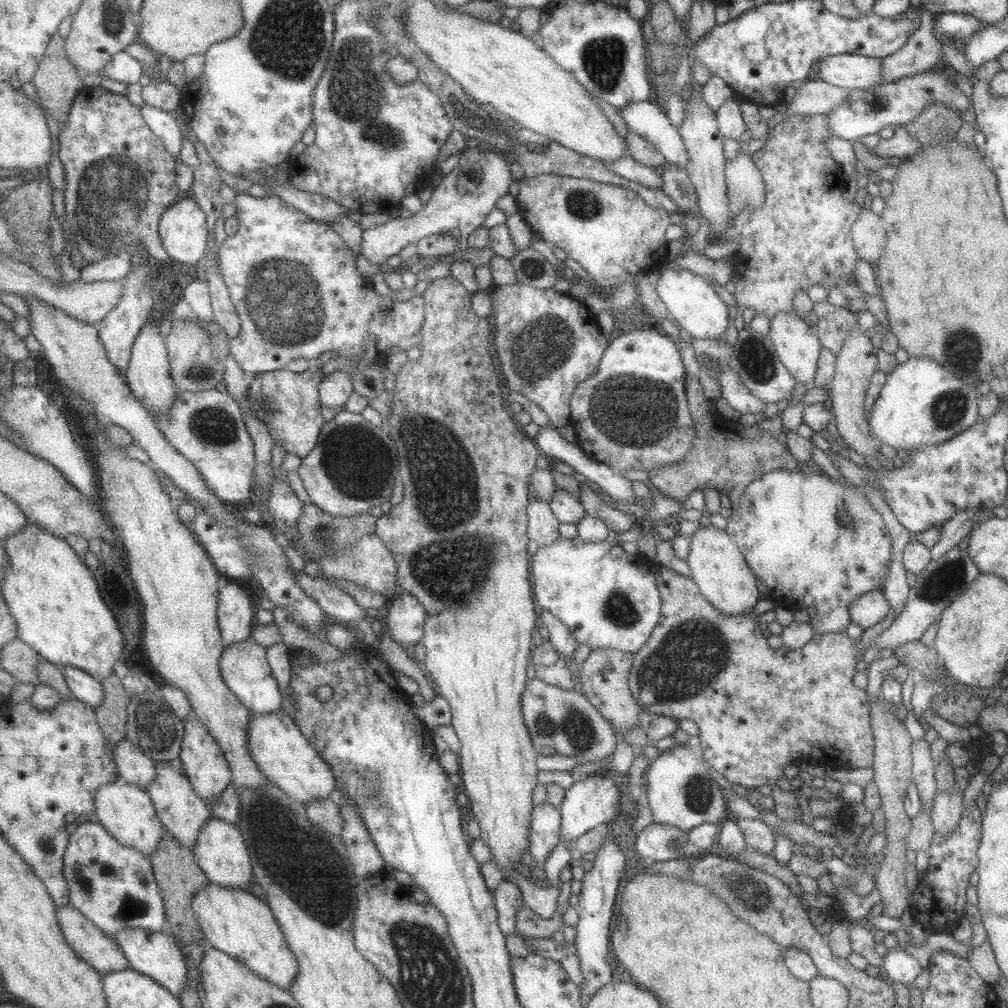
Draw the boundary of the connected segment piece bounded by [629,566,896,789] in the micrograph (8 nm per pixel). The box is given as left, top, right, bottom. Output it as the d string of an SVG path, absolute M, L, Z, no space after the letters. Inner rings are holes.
M656 566L656 582L661 596L661 616L658 624L652 631L651 639L647 645L633 656L633 666L629 675L629 688L634 695L634 699L652 716L668 716L677 720L694 720L698 724L700 748L702 760L714 768L718 773L724 775L729 783L746 787L746 789L769 785L771 787L782 787L782 784L790 781L790 764L795 760L800 762L816 762L824 764L827 769L830 768L870 768L873 765L875 757L875 736L871 727L871 706L867 692L857 688L852 680L857 673L856 666L860 656L858 653L865 653L869 645L882 632L884 632L893 622L896 613L890 611L882 622L873 627L863 629L861 641L856 643L850 639L845 632L824 632L822 635L815 635L810 642L800 649L792 650L782 647L780 650L770 648L768 644L768 633L762 630L759 623L756 623L753 613L728 615L724 614L718 608L714 608L706 597L700 592L698 585L692 577L686 577L676 573L668 567Z

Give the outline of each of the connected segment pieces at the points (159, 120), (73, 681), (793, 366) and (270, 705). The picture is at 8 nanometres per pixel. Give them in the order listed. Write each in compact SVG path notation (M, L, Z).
M144 104L142 109L148 124L151 124L154 132L162 138L172 155L180 160L186 136L184 130L180 127L180 123L174 117L174 112L162 110L162 108L148 104Z
M68 666L64 667L65 676L75 696L85 704L98 709L106 701L106 687L102 681L97 680L91 673L83 669Z
M782 312L771 319L768 334L790 374L798 383L812 385L822 349L815 328L794 312Z
M253 636L246 641L228 647L222 660L222 669L228 686L241 698L253 713L275 714L285 707L284 691L275 676L269 660L269 648L259 644Z

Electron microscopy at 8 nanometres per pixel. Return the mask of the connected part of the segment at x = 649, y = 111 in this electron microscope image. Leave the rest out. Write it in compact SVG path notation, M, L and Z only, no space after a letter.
M656 99L622 107L619 114L624 118L629 132L636 132L648 139L664 156L665 161L685 168L686 146L680 130L669 122L667 114Z

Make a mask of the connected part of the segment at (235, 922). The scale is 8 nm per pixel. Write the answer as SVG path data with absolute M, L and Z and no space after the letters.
M212 881L210 886L196 892L194 907L211 946L243 961L272 984L292 989L300 976L300 959L288 943L270 902L244 888L226 888Z

